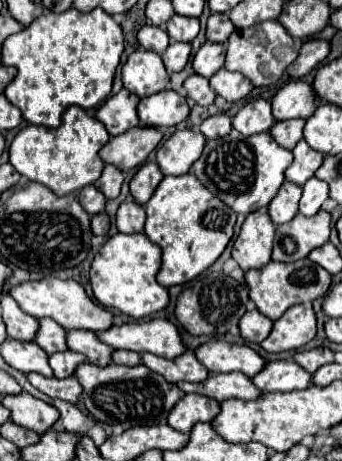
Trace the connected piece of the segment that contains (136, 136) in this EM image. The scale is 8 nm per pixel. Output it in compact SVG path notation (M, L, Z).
M133 127L125 131L123 135L111 137L107 145L99 151L101 159L105 163L115 165L121 171L129 171L133 167L139 167L147 155L161 143L163 135L157 127Z

